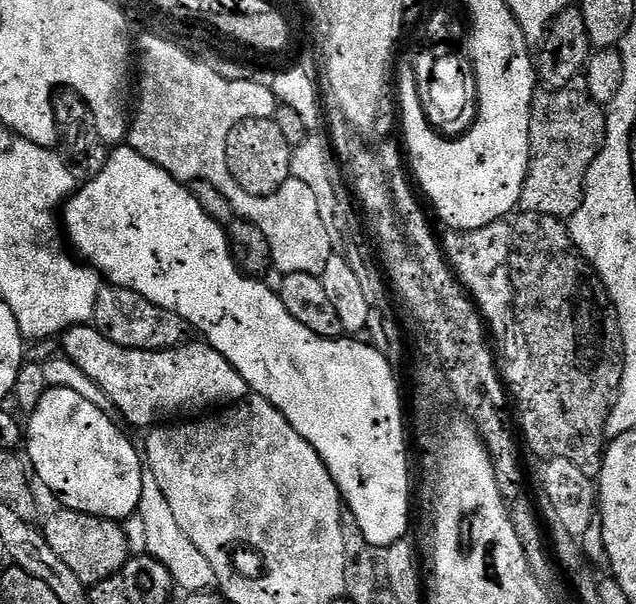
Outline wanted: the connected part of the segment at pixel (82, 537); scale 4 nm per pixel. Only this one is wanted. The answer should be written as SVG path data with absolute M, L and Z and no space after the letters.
M56 511L53 519L46 525L49 538L47 540L51 548L79 577L96 576L97 579L103 580L106 576L114 577L122 573L133 552L130 542L127 541L124 525L118 520L107 520L103 516L90 516L88 512L66 511Z

